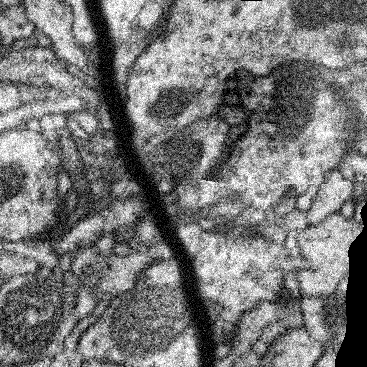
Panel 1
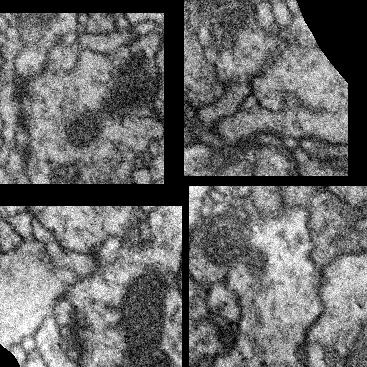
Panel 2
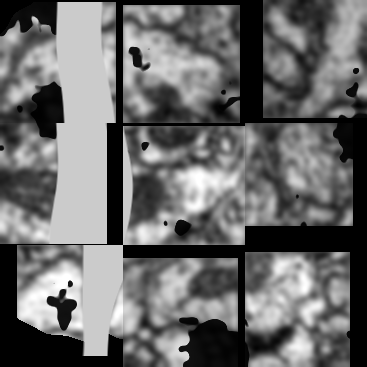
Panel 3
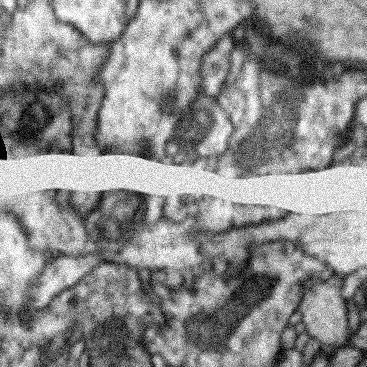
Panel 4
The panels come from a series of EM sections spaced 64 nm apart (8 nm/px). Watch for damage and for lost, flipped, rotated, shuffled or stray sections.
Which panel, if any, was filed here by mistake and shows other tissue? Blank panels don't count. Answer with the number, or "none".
none

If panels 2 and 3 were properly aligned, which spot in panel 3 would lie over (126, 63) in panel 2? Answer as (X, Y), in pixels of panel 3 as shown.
(310, 258)

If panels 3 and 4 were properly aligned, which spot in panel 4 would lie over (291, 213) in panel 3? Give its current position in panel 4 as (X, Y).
(161, 326)

